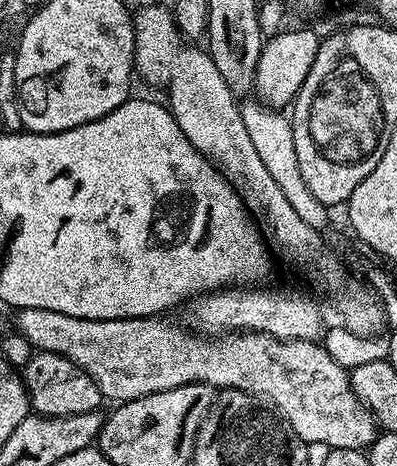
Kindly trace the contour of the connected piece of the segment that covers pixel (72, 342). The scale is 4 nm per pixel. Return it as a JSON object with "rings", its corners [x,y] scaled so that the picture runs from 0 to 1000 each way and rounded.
{"rings":[[[68,661],[65,665],[43,665],[43,700],[40,715],[55,717],[78,740],[86,753],[111,755],[116,760],[146,760],[169,773],[179,773],[196,794],[214,796],[229,807],[234,822],[249,833],[257,856],[285,861],[285,867],[327,863],[330,858],[350,858],[360,850],[380,850],[390,841],[421,841],[431,833],[451,833],[453,828],[481,828],[489,824],[514,824],[539,833],[564,833],[572,837],[610,837],[625,845],[640,845],[647,854],[665,854],[680,871],[698,878],[700,888],[725,906],[728,916],[738,921],[748,933],[766,944],[771,953],[791,953],[801,948],[809,961],[884,961],[887,966],[919,966],[955,929],[955,916],[940,901],[940,891],[922,880],[914,865],[899,856],[894,841],[879,822],[882,796],[866,794],[824,753],[809,745],[806,732],[766,734],[763,730],[708,730],[705,725],[685,725],[680,717],[642,717],[635,712],[579,712],[554,721],[519,721],[506,712],[489,712],[484,706],[469,704],[463,697],[443,700],[436,691],[413,691],[418,685],[406,678],[383,682],[302,682],[300,687],[219,687],[217,682],[191,682],[189,678],[159,678],[159,670],[128,670],[118,661]]]}

